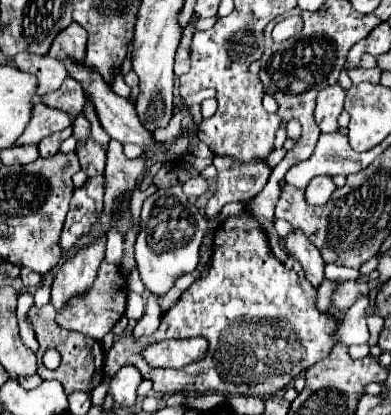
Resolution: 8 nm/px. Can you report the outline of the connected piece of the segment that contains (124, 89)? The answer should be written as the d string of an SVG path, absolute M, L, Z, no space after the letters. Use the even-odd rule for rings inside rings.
M116 72L116 74L114 74L114 80L112 80L112 90L114 90L116 94L120 94L120 96L126 96L126 98L130 96L130 88L126 86L122 72Z

